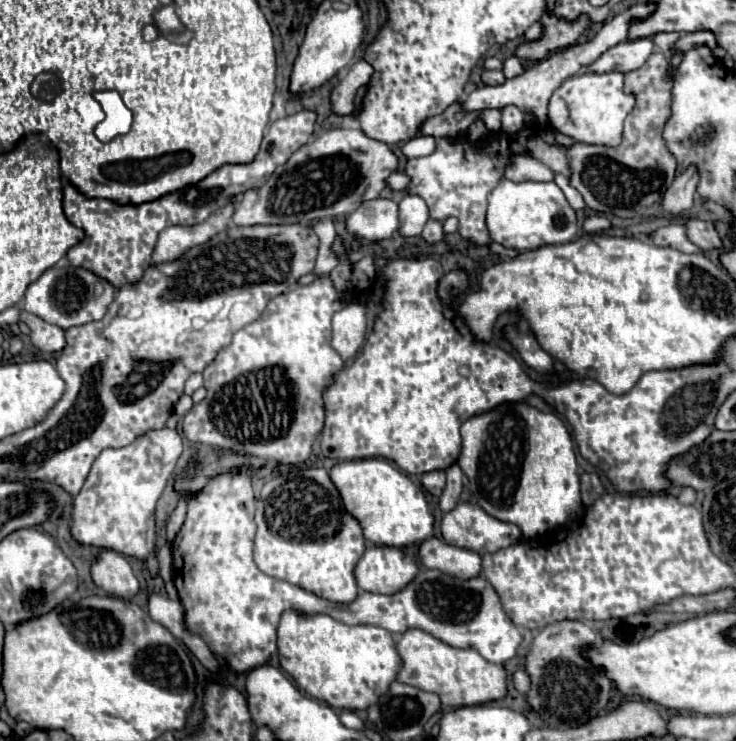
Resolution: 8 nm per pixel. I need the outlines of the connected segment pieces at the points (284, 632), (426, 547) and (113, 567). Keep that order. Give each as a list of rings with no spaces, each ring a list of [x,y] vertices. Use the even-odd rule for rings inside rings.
[[[287,610],[279,622],[279,662],[285,672],[289,672],[299,688],[303,688],[311,698],[327,702],[335,710],[367,710],[375,704],[395,682],[403,660],[397,652],[397,644],[391,632],[379,626],[347,626],[327,614],[303,616],[295,610]]]
[[[427,538],[419,546],[419,558],[425,568],[435,568],[443,574],[463,578],[463,580],[479,576],[481,572],[479,554],[451,546],[439,538]]]
[[[103,550],[99,554],[99,558],[91,564],[91,576],[93,582],[111,596],[131,598],[139,592],[139,580],[129,562],[113,550]]]

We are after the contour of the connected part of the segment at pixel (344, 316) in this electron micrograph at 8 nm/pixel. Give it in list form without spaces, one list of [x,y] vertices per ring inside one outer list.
[[[349,302],[333,316],[333,340],[331,346],[337,350],[337,354],[343,358],[343,362],[349,362],[355,358],[359,348],[365,340],[367,319],[367,306],[365,302]]]

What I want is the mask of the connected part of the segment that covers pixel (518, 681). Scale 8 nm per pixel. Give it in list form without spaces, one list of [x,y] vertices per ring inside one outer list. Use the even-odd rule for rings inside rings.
[[[517,670],[517,672],[513,672],[513,682],[515,682],[515,688],[517,688],[519,692],[529,692],[529,688],[531,688],[531,678],[529,678],[527,670]]]

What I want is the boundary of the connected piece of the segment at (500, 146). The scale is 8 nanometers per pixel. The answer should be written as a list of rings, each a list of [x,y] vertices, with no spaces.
[[[525,128],[515,136],[499,134],[495,140],[485,140],[481,144],[471,144],[463,138],[441,138],[433,154],[411,158],[407,162],[405,172],[411,176],[411,184],[407,190],[411,194],[419,194],[427,202],[431,218],[445,220],[447,216],[457,216],[461,222],[461,236],[473,240],[475,244],[487,246],[491,242],[486,224],[487,196],[491,188],[497,186],[499,178],[503,178],[503,170],[511,154],[531,154],[533,158],[547,164],[553,172],[561,172],[563,176],[567,176],[567,158],[563,154],[563,148],[543,142],[533,130]]]

